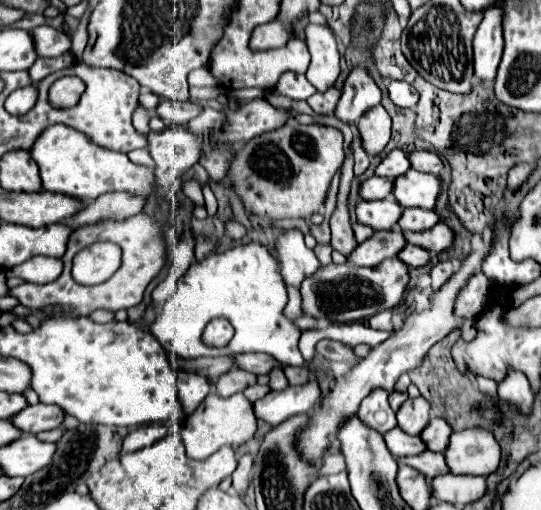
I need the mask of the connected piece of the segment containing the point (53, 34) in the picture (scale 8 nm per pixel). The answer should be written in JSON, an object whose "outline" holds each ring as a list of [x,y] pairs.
{"outline":[[[38,26],[32,30],[32,36],[34,36],[34,44],[38,48],[38,56],[44,56],[44,58],[62,56],[62,54],[70,52],[70,48],[72,48],[70,36],[52,26]]]}

